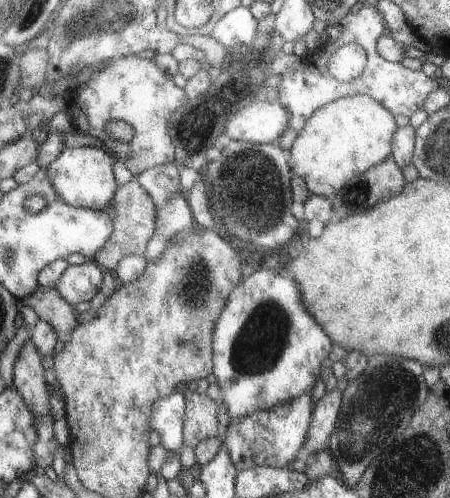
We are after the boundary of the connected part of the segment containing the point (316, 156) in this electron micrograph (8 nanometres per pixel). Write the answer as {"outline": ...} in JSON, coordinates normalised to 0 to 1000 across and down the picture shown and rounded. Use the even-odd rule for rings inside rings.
{"outline":[[[784,191],[738,201],[678,241],[642,297],[647,343],[667,353],[689,392],[736,394],[784,351],[831,335],[869,305],[869,273],[884,257],[878,235],[820,193]]]}

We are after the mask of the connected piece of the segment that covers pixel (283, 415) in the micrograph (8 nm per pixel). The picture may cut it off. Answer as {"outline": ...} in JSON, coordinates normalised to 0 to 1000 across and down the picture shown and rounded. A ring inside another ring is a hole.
{"outline":[[[673,787],[651,803],[611,811],[602,823],[567,825],[507,847],[502,857],[489,861],[484,876],[504,900],[513,932],[529,946],[578,936],[636,940],[633,932],[656,922],[660,904],[678,888],[696,817],[689,787]]]}

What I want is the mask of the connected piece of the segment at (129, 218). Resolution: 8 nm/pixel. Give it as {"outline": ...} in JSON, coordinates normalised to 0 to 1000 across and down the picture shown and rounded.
{"outline":[[[293,355],[284,365],[262,371],[242,412],[251,422],[247,434],[249,462],[236,486],[202,520],[222,540],[256,546],[258,530],[282,510],[318,514],[324,490],[344,462],[344,414],[327,384]]]}

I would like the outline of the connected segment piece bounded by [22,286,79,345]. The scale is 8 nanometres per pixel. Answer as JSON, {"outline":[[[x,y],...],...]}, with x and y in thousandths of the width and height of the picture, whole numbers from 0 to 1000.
{"outline":[[[78,574],[73,586],[64,586],[49,608],[71,618],[89,643],[118,659],[133,693],[149,687],[153,671],[173,649],[176,635],[164,616],[127,590],[122,578]]]}

